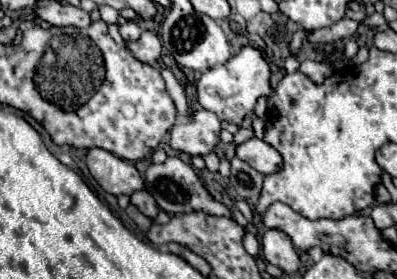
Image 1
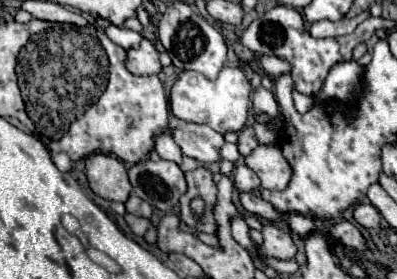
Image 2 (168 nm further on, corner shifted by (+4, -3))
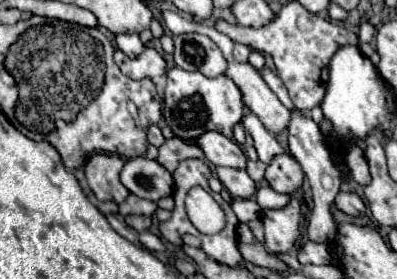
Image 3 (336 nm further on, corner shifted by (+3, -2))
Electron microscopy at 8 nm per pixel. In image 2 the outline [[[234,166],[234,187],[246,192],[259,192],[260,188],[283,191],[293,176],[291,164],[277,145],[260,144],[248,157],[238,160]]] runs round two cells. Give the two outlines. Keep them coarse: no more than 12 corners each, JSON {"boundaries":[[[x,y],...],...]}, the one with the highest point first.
{"boundaries":[[[260,144],[243,160],[260,188],[283,191],[291,164],[277,145]],[[243,159],[234,166],[234,187],[259,192],[260,179]]]}

